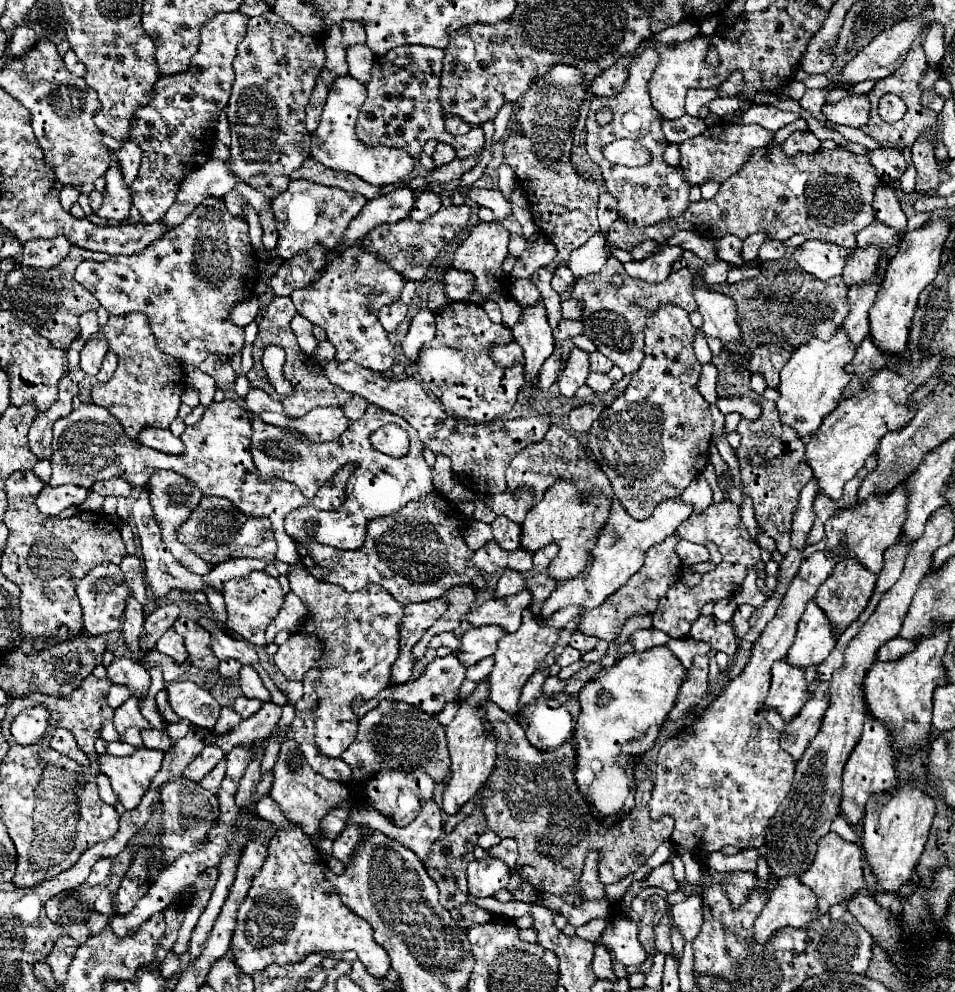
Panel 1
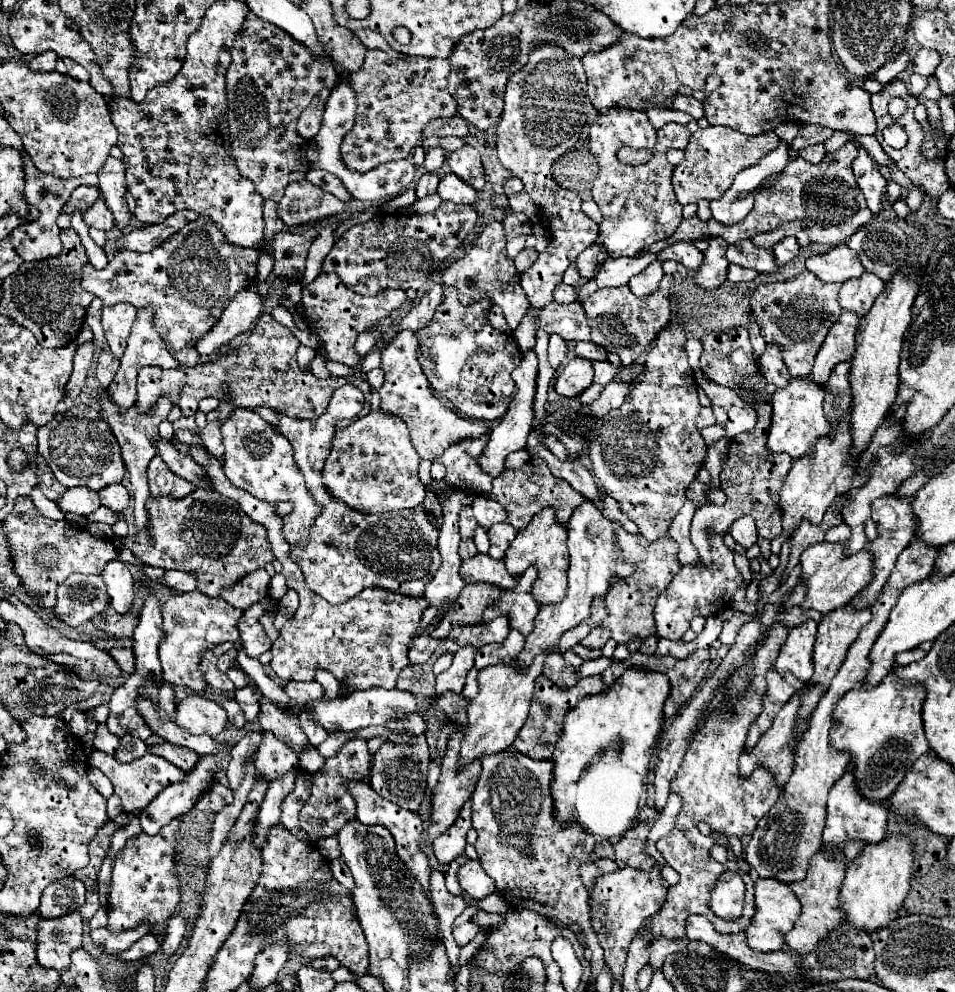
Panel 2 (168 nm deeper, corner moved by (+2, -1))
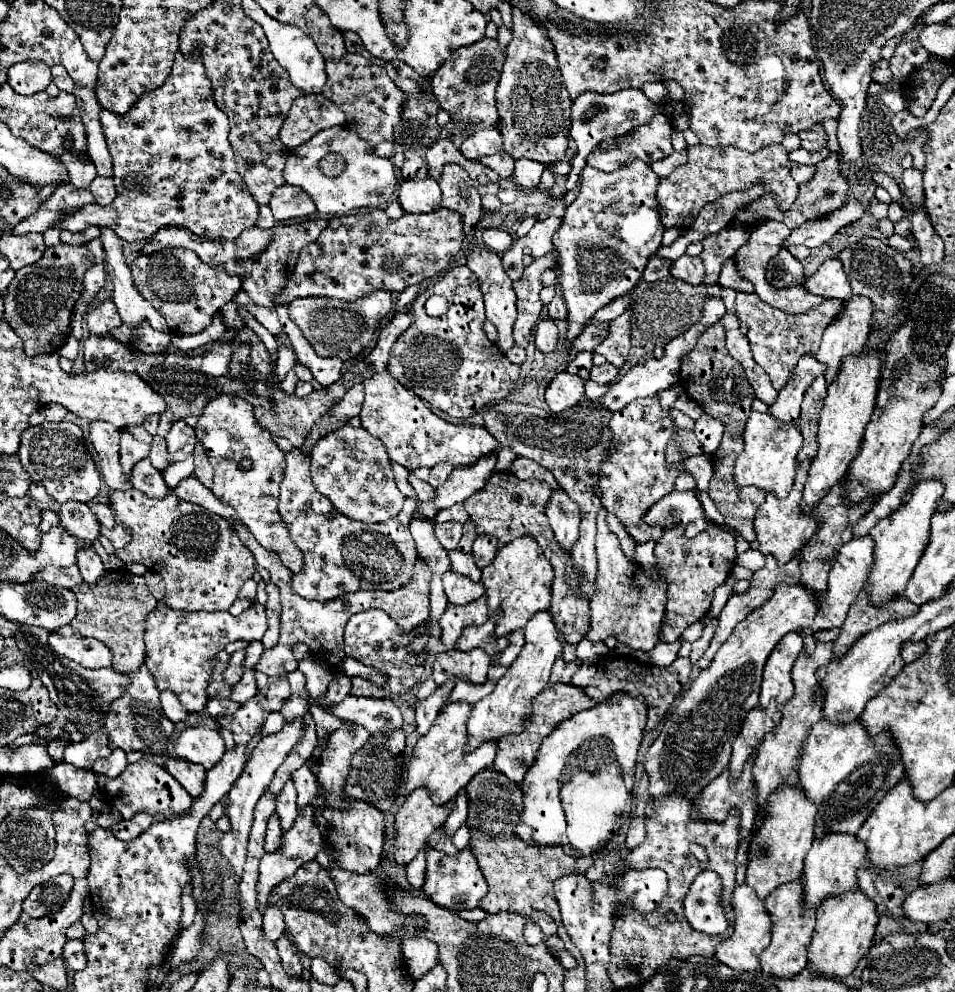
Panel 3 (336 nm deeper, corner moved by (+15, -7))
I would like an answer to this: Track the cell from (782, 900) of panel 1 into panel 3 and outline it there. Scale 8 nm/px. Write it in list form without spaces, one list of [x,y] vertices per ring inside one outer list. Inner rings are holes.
[[[745,883],[737,885],[733,891],[733,909],[735,909],[735,929],[733,935],[723,939],[717,949],[715,949],[715,957],[729,965],[735,971],[757,971],[759,969],[759,955],[761,951],[765,951],[765,947],[769,945],[771,939],[771,919],[769,913],[765,911],[765,903],[763,899],[757,899],[757,893],[753,893],[753,889]]]

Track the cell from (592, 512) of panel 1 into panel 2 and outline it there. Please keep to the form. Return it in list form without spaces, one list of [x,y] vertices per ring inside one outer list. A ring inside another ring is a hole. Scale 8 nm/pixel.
[[[542,509],[538,515],[534,515],[528,527],[522,529],[506,549],[504,563],[512,577],[520,577],[530,565],[538,569],[538,579],[534,581],[534,587],[532,587],[532,597],[538,605],[554,605],[562,601],[568,585],[566,569],[570,565],[570,559],[568,559],[568,547],[566,547],[566,527],[558,525],[554,517],[554,509]]]

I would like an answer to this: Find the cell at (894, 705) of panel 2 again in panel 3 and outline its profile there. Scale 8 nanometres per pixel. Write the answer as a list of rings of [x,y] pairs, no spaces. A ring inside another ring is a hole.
[[[825,717],[819,719],[817,725],[811,727],[809,737],[803,743],[799,765],[799,783],[805,795],[817,803],[815,837],[821,837],[823,833],[857,833],[869,813],[903,775],[905,765],[901,763],[901,753],[891,741],[889,731],[881,731],[881,735],[871,737],[869,731],[865,731],[861,719],[855,719],[853,723],[829,723],[829,719]]]

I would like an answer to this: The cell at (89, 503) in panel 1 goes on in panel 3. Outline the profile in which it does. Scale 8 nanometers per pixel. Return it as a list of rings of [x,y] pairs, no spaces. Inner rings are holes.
[[[115,525],[113,529],[101,527],[101,535],[105,535],[107,539],[111,539],[111,543],[113,543],[113,547],[115,547],[115,549],[125,547],[125,543],[129,543],[129,539],[131,539],[129,531],[127,531],[123,525]]]

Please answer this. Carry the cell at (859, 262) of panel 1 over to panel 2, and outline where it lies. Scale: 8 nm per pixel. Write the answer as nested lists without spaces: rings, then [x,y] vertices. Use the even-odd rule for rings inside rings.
[[[864,273],[858,281],[846,281],[840,289],[838,303],[844,311],[852,311],[858,317],[864,317],[870,307],[874,305],[876,297],[882,293],[884,283],[880,277],[874,277],[872,273]]]

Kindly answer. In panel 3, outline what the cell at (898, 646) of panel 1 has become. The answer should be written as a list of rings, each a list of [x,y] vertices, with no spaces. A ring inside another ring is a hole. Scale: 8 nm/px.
[[[905,643],[903,649],[901,649],[901,657],[905,663],[913,663],[915,659],[919,659],[925,651],[925,643]]]

